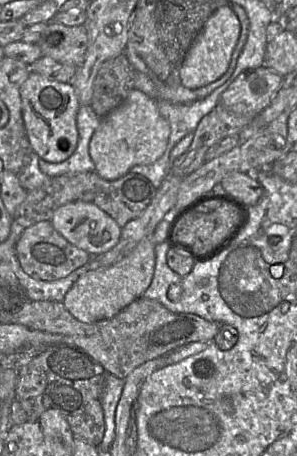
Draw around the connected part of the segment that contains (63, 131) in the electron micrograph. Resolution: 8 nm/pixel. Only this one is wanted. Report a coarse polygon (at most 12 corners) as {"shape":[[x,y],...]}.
{"shape":[[30,71],[20,87],[26,135],[50,163],[78,143],[72,84]]}

